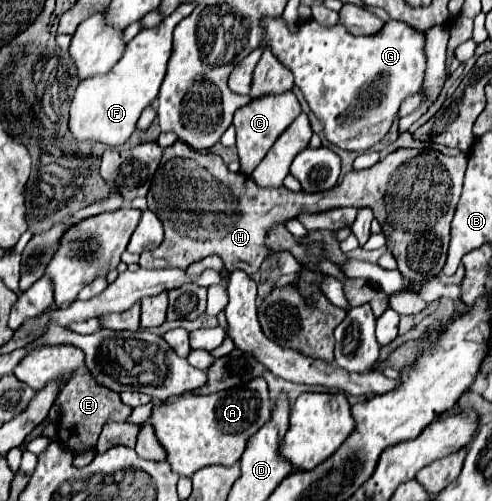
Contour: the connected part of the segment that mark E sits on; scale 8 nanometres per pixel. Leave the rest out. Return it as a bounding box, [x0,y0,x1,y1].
[55,371,133,453]

